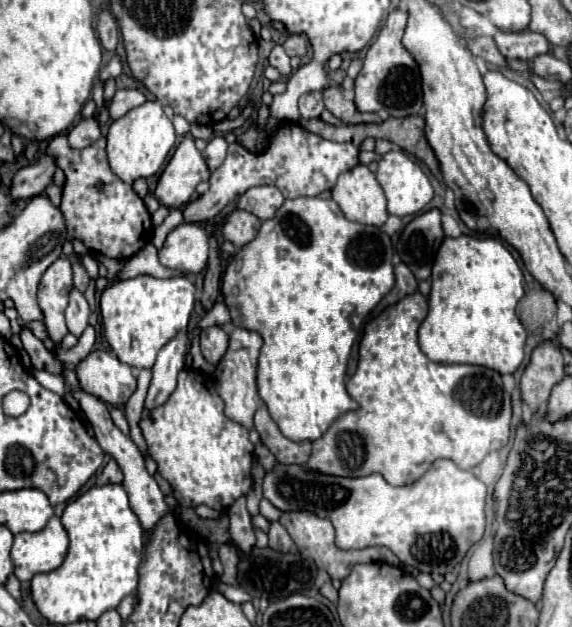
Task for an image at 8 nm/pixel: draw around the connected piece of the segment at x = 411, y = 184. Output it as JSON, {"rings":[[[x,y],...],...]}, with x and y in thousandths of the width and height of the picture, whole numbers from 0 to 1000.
{"rings":[[[684,239],[663,255],[659,287],[673,303],[677,335],[691,344],[729,341],[757,316],[747,278],[705,239]]]}

